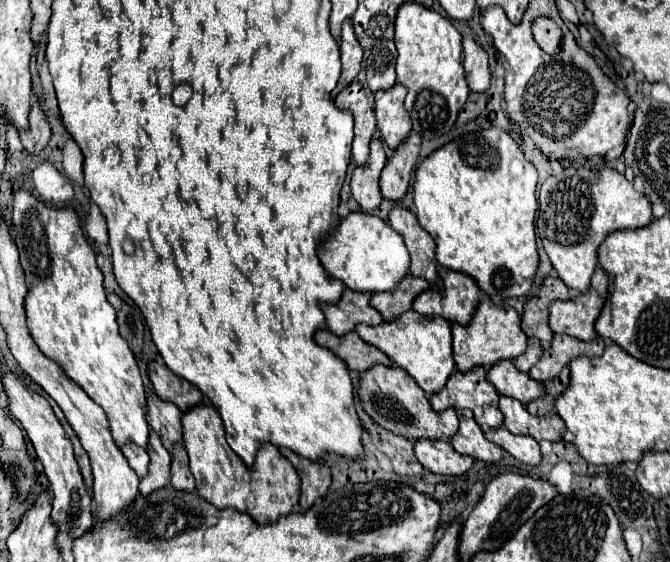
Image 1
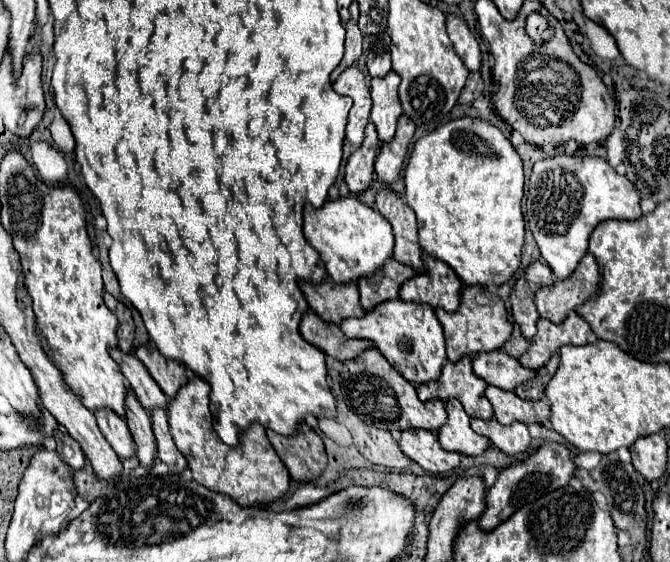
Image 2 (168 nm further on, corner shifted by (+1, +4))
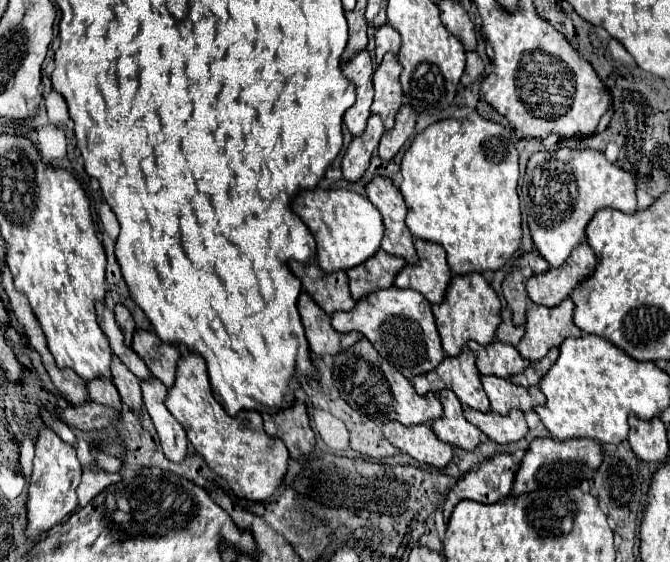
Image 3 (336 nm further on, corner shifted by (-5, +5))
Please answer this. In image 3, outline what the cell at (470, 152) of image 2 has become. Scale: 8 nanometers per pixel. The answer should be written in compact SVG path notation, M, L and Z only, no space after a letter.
M483 117L471 119L445 119L429 125L419 133L401 161L403 183L399 191L409 207L407 227L415 239L437 243L447 253L447 263L455 275L497 271L507 265L521 245L521 201L517 195L519 183L519 155L511 143L509 131Z

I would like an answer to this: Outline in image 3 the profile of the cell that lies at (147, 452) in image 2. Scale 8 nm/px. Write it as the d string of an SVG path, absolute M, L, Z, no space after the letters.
M113 357L111 373L113 373L113 385L117 387L117 391L121 395L121 401L131 411L135 411L135 415L141 417L141 411L143 411L143 395L141 395L139 379L117 357Z

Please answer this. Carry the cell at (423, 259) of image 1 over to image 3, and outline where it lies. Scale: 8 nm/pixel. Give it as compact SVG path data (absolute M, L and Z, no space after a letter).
M375 177L367 185L367 199L381 211L385 221L385 237L381 249L389 255L403 257L407 263L417 263L417 253L413 245L413 235L405 225L407 205L401 191L387 177Z

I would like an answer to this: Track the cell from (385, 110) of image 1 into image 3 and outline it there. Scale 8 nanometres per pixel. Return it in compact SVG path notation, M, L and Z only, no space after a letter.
M385 55L381 65L377 67L373 75L375 83L375 99L371 105L371 111L381 117L385 129L391 129L395 123L395 115L399 107L403 105L403 91L399 83L401 65L395 55Z

